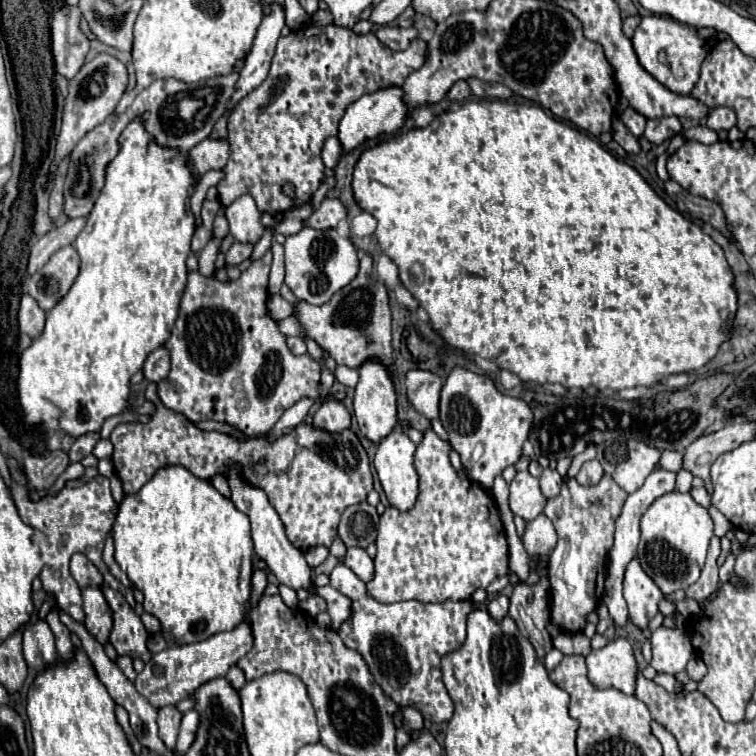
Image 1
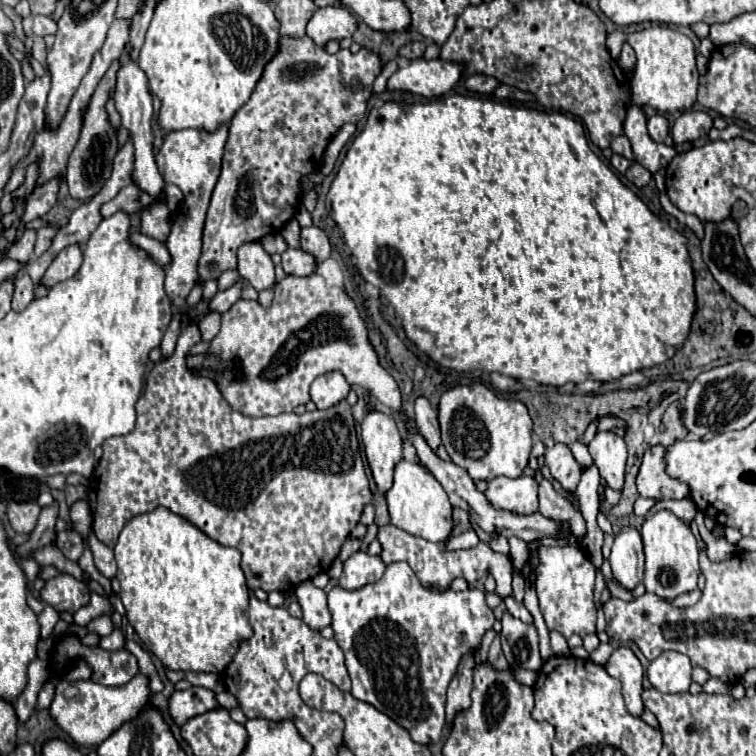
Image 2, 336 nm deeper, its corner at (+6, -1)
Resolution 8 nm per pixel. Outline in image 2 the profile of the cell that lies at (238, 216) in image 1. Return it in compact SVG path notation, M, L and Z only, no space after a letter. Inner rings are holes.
M259 241L243 243L237 251L237 257L239 257L239 265L237 265L239 275L257 291L275 285L273 261Z

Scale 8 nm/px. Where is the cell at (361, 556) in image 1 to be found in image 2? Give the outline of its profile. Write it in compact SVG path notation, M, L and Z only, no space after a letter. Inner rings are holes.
M357 551L343 563L343 575L339 579L339 585L343 589L359 589L367 583L375 583L383 577L385 565L381 557L369 557L363 551Z

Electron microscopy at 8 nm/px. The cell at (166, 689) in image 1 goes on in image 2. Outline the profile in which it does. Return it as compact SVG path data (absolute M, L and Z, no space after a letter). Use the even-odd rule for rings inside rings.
M141 673L119 687L105 687L93 681L59 681L55 689L55 699L51 703L51 715L77 745L99 745L107 737L111 737L123 723L135 719L141 707L149 703L149 699L149 677Z

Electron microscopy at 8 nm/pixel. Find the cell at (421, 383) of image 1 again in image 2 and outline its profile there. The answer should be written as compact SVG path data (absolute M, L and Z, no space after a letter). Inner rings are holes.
M417 397L415 399L415 423L417 431L425 437L425 441L437 449L441 443L439 437L439 421L437 421L437 409L429 403L427 397Z

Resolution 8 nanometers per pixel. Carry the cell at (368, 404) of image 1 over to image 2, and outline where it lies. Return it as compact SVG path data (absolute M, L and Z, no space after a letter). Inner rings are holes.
M371 407L361 421L361 439L369 467L373 471L373 479L379 491L385 493L391 487L393 467L401 459L403 445L395 419Z

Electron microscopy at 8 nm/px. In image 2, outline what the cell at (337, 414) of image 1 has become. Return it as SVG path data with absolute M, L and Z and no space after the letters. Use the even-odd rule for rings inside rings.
M339 371L325 373L317 377L311 385L311 401L317 405L317 409L329 409L337 405L341 399L349 393L349 383L343 379Z

